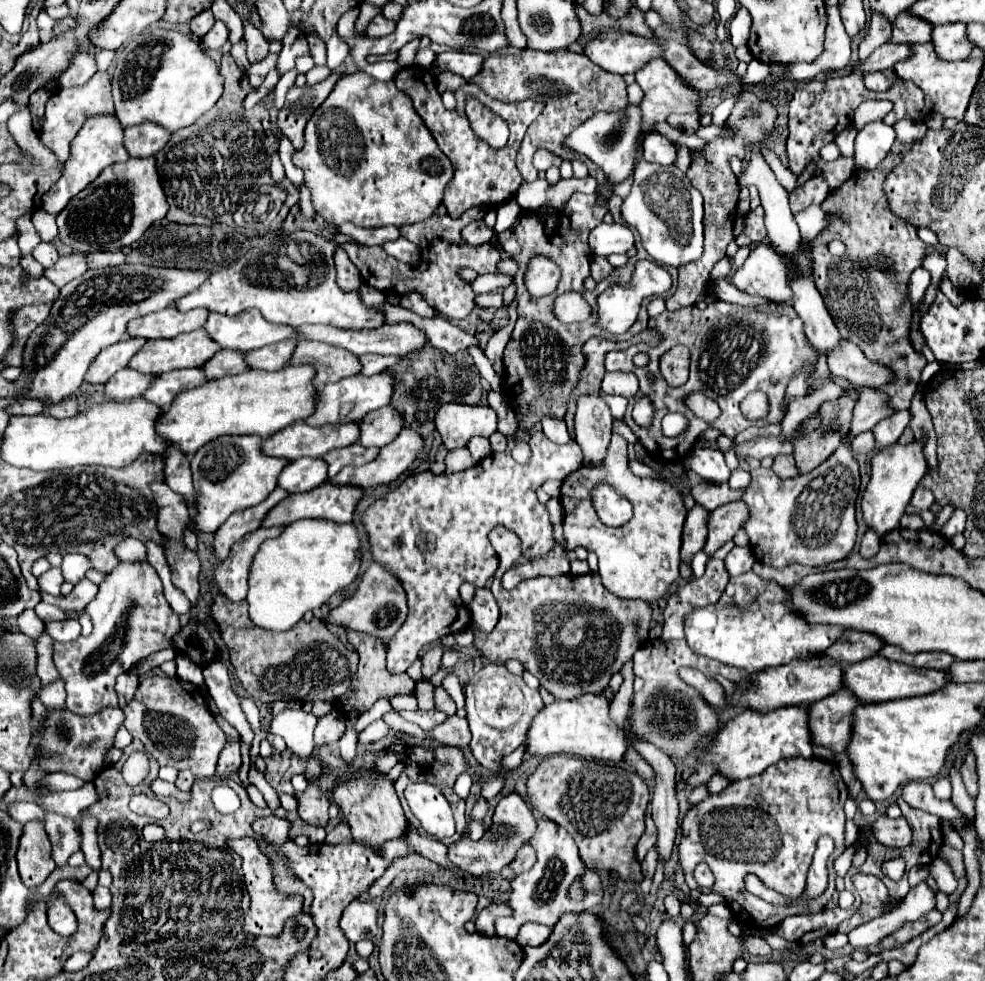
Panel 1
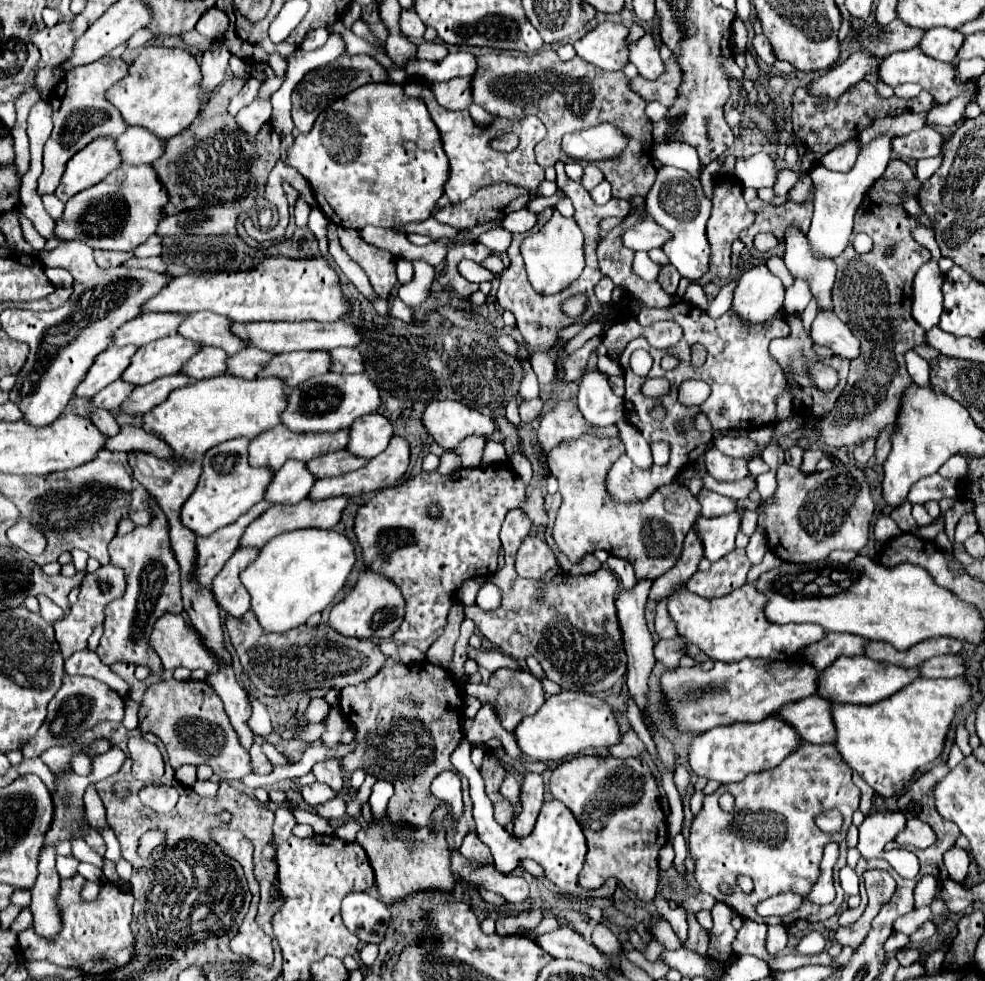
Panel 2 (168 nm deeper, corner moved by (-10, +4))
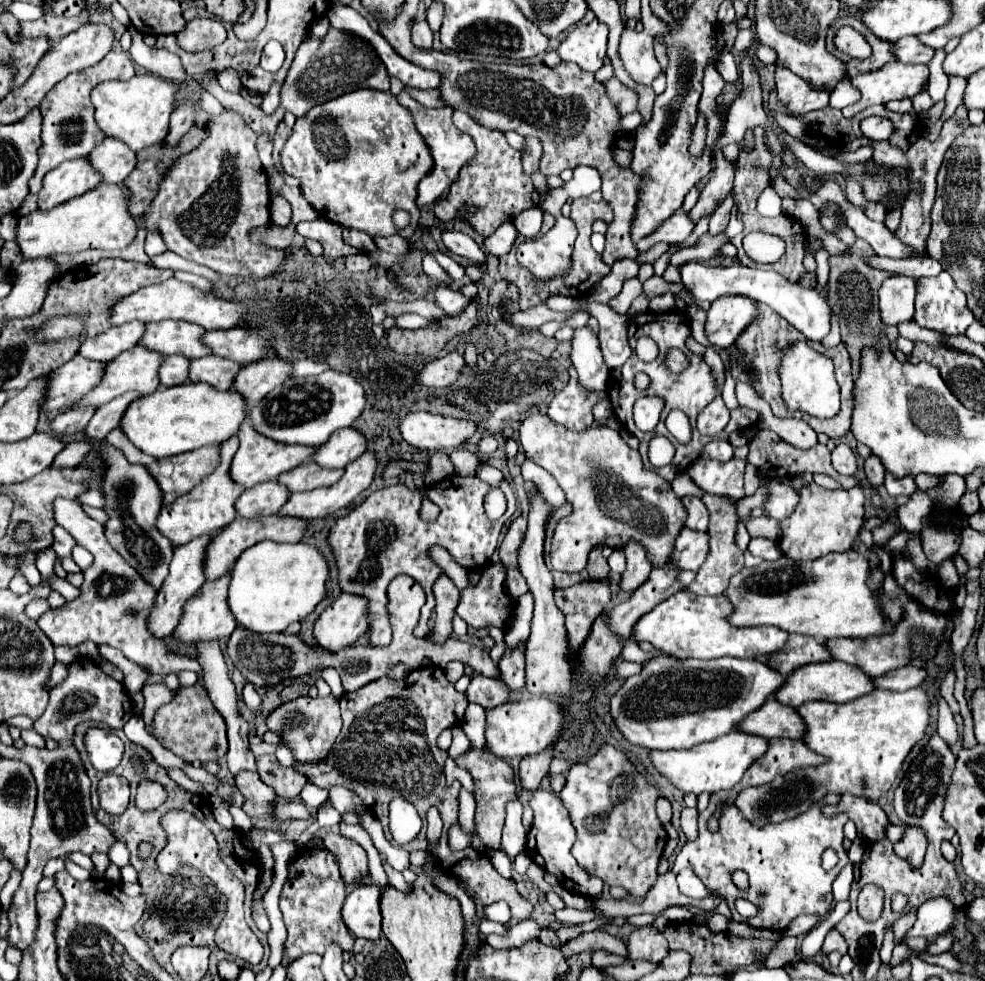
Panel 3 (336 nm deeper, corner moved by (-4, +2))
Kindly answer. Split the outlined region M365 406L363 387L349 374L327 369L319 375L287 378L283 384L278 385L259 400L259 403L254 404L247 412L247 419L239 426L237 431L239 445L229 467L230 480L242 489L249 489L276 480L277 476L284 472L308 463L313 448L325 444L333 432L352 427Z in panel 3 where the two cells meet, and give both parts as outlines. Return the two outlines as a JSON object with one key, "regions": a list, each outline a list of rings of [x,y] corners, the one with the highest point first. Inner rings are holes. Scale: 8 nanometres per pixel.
{"regions":[[[[327,369],[319,375],[289,377],[247,412],[254,431],[280,444],[318,447],[333,432],[352,427],[366,406],[363,387],[349,374]]],[[[248,418],[239,426],[237,431],[239,441],[238,450],[229,467],[229,477],[234,484],[242,489],[256,487],[256,485],[276,480],[277,476],[288,472],[300,464],[308,463],[313,451],[312,446],[280,444],[261,436],[260,432],[254,431]]]]}

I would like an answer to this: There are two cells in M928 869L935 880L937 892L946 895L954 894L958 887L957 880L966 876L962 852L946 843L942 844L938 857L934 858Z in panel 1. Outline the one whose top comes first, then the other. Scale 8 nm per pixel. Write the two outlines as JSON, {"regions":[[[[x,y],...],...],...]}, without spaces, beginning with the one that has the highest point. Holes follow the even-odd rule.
{"regions":[[[[943,843],[939,850],[938,857],[952,866],[956,878],[961,879],[961,877],[966,876],[961,851],[955,850],[955,848],[952,848],[949,844]]],[[[935,857],[928,867],[930,875],[934,878],[937,892],[946,895],[954,894],[957,890],[957,880],[952,866],[939,857]]]]}

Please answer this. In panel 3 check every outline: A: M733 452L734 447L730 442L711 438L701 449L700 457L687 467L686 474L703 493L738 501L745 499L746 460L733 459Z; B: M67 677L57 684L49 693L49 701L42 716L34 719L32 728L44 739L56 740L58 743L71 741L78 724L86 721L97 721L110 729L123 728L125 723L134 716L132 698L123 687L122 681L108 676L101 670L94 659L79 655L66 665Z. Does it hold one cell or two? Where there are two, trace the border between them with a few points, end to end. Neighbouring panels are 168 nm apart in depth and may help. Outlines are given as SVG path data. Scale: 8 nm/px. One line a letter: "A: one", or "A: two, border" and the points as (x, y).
A: two, border (700, 457), (721, 461), (732, 459)
B: one

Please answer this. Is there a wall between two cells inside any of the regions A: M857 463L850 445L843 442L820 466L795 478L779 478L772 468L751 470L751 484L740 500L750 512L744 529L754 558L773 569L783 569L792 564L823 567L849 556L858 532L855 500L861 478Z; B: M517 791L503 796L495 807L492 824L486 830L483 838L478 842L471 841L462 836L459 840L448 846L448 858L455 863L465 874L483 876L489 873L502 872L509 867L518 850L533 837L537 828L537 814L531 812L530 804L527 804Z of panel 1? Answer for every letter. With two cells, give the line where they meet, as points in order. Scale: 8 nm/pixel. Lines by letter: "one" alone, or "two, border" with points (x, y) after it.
A: one
B: one

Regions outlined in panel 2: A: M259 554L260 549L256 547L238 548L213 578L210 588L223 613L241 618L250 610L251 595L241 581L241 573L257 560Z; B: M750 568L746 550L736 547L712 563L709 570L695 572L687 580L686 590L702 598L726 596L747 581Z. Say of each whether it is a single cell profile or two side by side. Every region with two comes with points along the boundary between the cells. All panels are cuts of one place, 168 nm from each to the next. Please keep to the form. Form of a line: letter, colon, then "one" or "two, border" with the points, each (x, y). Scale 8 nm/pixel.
A: one
B: one

